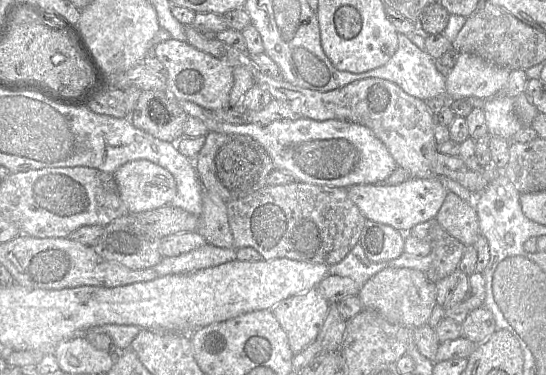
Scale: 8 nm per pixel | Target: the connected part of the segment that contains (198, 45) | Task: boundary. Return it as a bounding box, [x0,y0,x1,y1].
[184,26,437,178]

